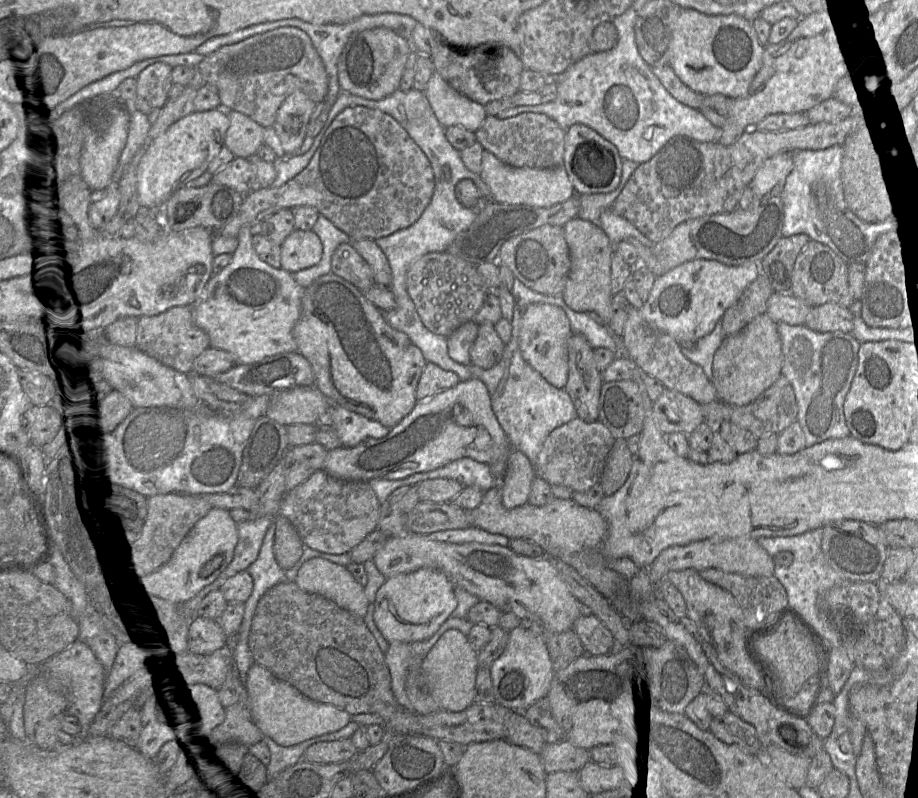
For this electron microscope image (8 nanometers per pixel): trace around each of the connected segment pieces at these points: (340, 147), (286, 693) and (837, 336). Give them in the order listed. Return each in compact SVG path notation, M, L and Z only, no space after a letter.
M365 106L341 111L327 128L309 164L277 188L244 195L234 218L214 234L237 237L242 226L258 225L282 209L308 206L330 220L352 241L379 239L415 223L431 201L434 173L425 153L389 114Z
M254 663L249 668L245 688L253 721L262 734L268 735L281 746L295 745L310 738L337 731L352 720L351 715L346 711L308 698L297 688L280 680L258 663Z
M778 324L783 353L782 375L792 385L798 406L797 420L805 434L806 447L829 439L850 436L843 412L843 405L858 366L858 351L861 343L851 333L816 332L804 325Z

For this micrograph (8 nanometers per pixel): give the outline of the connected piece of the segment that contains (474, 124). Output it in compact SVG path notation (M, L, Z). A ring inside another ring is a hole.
M436 71L430 77L424 93L437 120L445 128L461 126L475 132L487 116L482 104L456 91Z

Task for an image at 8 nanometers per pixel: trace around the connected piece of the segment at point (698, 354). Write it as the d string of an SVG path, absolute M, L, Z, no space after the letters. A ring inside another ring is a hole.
M721 320L708 335L694 342L682 342L680 346L683 350L683 355L691 362L699 365L707 378L712 381L713 377L713 360L716 351L721 346L724 340Z

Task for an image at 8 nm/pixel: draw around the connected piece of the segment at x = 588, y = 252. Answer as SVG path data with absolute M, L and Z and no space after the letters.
M574 217L562 227L570 255L570 269L561 298L576 312L594 311L608 327L611 314L611 258L614 245L604 230L590 221Z

